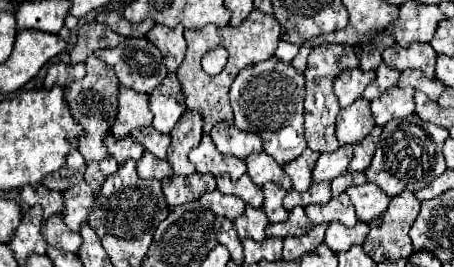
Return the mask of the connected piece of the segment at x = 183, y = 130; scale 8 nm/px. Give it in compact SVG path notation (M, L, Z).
M184 113L180 121L170 131L172 143L168 149L168 163L172 165L174 175L190 175L194 173L194 165L188 161L188 153L202 139L200 129L200 113Z

